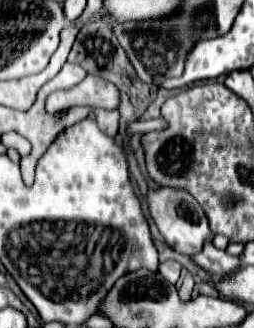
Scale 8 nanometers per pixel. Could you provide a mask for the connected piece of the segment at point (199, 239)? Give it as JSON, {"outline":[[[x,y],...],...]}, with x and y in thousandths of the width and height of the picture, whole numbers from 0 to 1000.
{"outline":[[[626,567],[618,579],[587,573],[579,622],[587,622],[587,652],[610,677],[610,689],[626,695],[634,720],[689,768],[752,787],[768,768],[791,762],[799,732],[839,726],[807,646],[791,640],[783,616],[768,616],[768,604],[752,591],[736,591],[736,579],[689,579],[689,573],[657,573],[657,567]]]}

